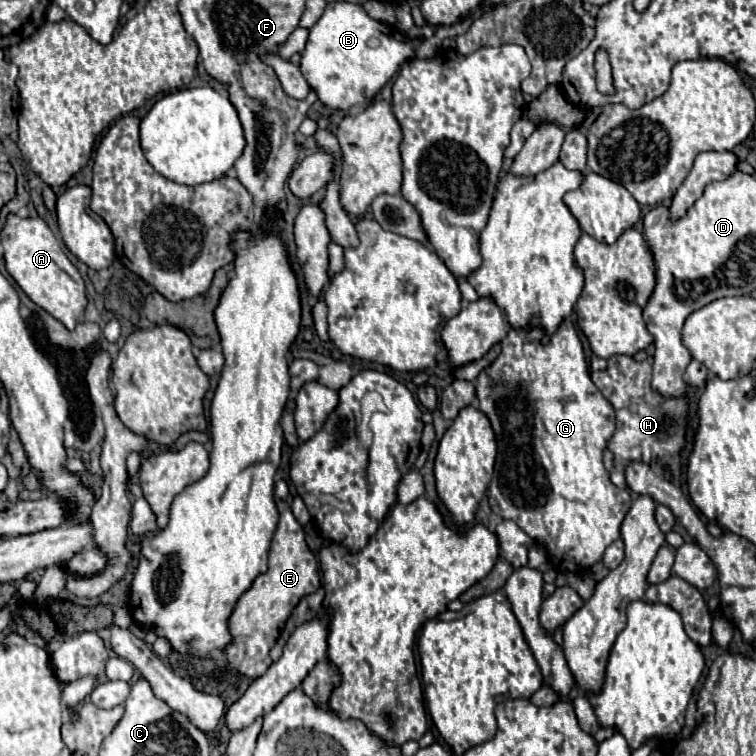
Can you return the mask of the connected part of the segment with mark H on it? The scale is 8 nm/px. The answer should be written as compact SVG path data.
M612 355L604 371L592 371L592 381L616 411L616 431L608 441L608 449L614 453L614 465L620 473L630 461L644 461L648 465L662 461L664 467L670 467L674 475L678 475L680 459L676 457L684 445L688 415L686 399L666 399L656 395L650 387L650 375L652 357L634 361L634 357L628 355Z

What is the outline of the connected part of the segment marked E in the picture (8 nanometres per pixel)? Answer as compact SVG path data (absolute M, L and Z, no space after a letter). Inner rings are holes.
M278 499L276 501L280 511L278 529L272 539L272 551L270 551L270 563L268 571L260 575L252 587L240 597L240 601L234 607L234 613L230 617L230 633L232 643L224 649L228 655L228 663L238 673L246 675L248 679L256 679L266 673L266 669L272 665L270 649L274 647L280 627L290 617L292 609L298 605L298 601L306 593L314 593L320 587L320 573L314 553L308 549L302 525L296 521L296 517L290 511L290 503Z

